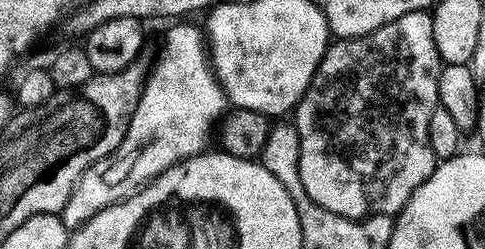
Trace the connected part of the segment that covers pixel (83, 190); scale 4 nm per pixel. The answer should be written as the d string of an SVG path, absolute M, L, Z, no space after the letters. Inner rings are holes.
M187 22L172 23L175 25L168 30L159 52L160 60L142 81L139 99L125 124L123 140L108 156L89 165L75 184L73 194L69 194L69 202L65 202L61 213L63 225L69 230L80 228L93 214L148 187L173 165L208 151L211 131L215 123L217 128L224 119L229 101L209 63L200 25L198 28L183 23Z

